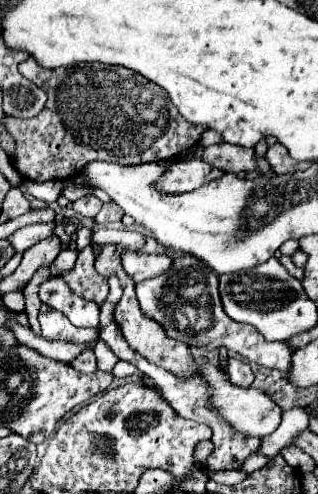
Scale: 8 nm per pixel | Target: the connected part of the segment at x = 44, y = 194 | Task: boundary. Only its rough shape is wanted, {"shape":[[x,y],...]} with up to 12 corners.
{"shape":[[66,181],[22,183],[24,189],[44,203],[56,203]]}

